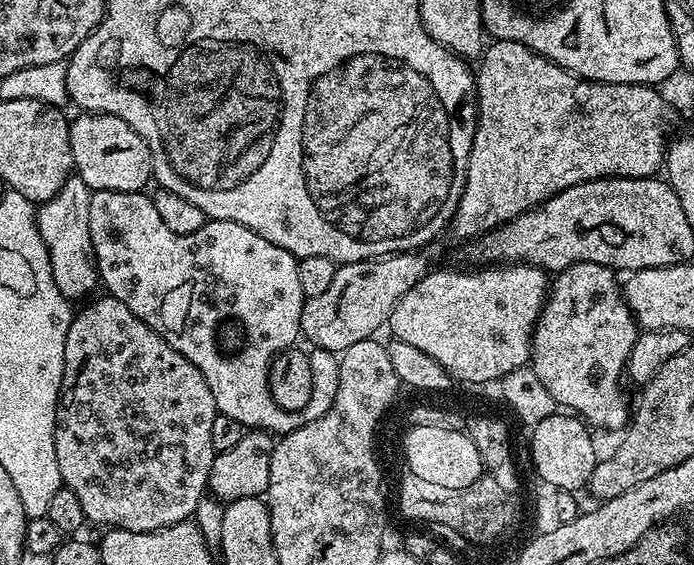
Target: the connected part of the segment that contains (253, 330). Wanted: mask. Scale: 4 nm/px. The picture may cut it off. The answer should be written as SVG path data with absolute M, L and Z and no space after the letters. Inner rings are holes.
M143 191L92 192L87 197L87 202L88 233L96 255L96 270L99 283L103 287L104 284L108 287L105 288L107 295L113 296L115 300L121 300L139 320L146 322L146 326L150 326L162 338L166 338L166 342L170 342L170 346L174 346L174 350L178 350L178 354L182 354L199 370L202 378L206 378L206 386L210 386L210 394L214 394L216 411L219 415L234 418L234 422L241 424L245 430L283 434L298 430L298 426L302 426L306 422L314 422L314 418L322 418L322 414L326 414L326 410L330 410L330 406L334 406L334 397L338 395L340 361L337 353L328 352L325 348L313 347L308 357L310 370L314 374L314 390L310 390L310 402L306 402L306 406L302 406L302 410L297 412L282 410L276 405L270 390L266 387L266 369L268 365L272 363L273 358L279 352L283 352L285 348L293 347L297 343L298 324L295 319L271 320L270 317L264 316L264 280L280 280L281 286L286 291L295 293L297 291L296 283L298 282L297 257L291 256L286 250L282 250L282 246L274 246L274 242L266 242L266 238L262 238L262 234L254 234L254 230L250 230L246 226L238 226L238 222L230 222L229 220L208 220L202 226L202 230L194 230L194 234L174 234L174 230L170 230L164 225L158 210L154 210L152 196L145 194Z

